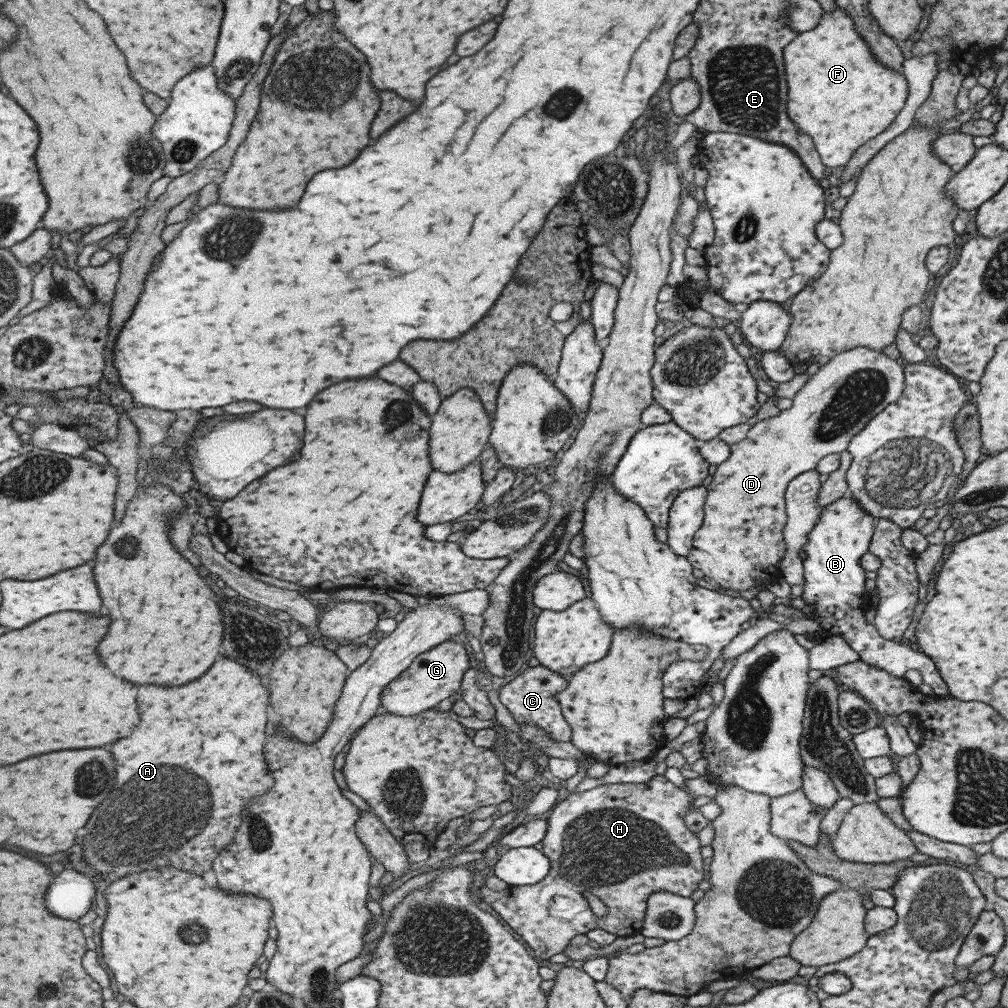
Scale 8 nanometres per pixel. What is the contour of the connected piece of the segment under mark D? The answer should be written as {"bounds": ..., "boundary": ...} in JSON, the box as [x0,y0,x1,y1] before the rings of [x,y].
{"bounds":[686,346,904,591],"boundary":[[[860,346],[844,350],[841,354],[833,356],[827,363],[819,367],[812,376],[807,379],[807,382],[795,393],[792,398],[792,405],[785,410],[780,411],[775,416],[770,416],[763,420],[757,421],[750,428],[743,440],[736,442],[735,445],[728,445],[729,456],[720,464],[716,465],[715,472],[712,474],[712,480],[706,487],[706,497],[702,509],[704,517],[699,528],[695,531],[691,541],[691,550],[686,554],[686,559],[693,569],[700,570],[704,576],[709,577],[723,589],[731,589],[734,591],[747,590],[751,586],[765,585],[781,579],[779,575],[779,561],[786,553],[786,546],[782,539],[782,528],[786,523],[786,514],[784,511],[784,490],[786,484],[798,474],[813,471],[814,466],[820,458],[827,454],[840,454],[846,450],[849,439],[853,438],[863,426],[871,420],[879,411],[883,410],[884,406],[891,402],[895,402],[899,395],[903,392],[904,387],[904,372],[901,368],[901,363],[897,360],[887,358],[881,351],[874,351],[870,348]]]}

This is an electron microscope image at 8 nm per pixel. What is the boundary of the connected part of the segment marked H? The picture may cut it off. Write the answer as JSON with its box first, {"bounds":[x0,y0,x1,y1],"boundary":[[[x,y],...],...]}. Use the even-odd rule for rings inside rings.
{"bounds":[477,775,704,960],"boundary":[[[663,775],[643,784],[607,784],[570,794],[548,812],[545,820],[547,826],[541,840],[541,852],[549,859],[549,872],[532,885],[508,886],[503,891],[479,887],[477,896],[481,902],[491,906],[491,910],[495,910],[542,960],[562,952],[576,934],[585,934],[594,928],[602,928],[616,937],[639,934],[646,900],[652,892],[664,890],[688,897],[697,890],[697,884],[704,877],[700,855],[702,847],[696,834],[685,826],[684,818],[691,810],[691,798]],[[586,893],[597,897],[607,907],[607,912],[601,917],[591,913]]]}

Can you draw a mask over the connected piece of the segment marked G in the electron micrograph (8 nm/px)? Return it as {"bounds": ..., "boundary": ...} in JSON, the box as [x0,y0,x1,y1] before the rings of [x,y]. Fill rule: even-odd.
{"bounds":[380,639,469,717],"boundary":[[[450,639],[440,642],[418,654],[397,678],[385,686],[380,696],[381,711],[406,717],[431,709],[459,690],[464,672],[468,668],[469,659],[461,643]]]}

